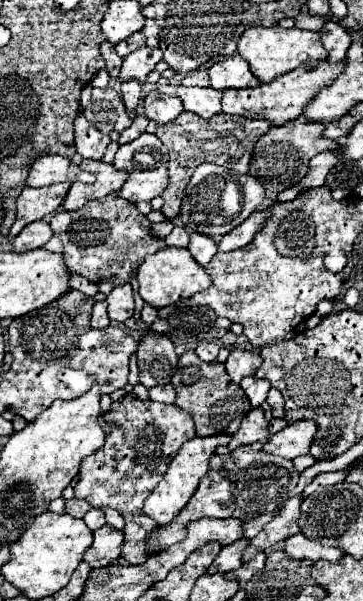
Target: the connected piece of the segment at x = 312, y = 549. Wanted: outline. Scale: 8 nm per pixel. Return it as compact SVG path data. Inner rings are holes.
M302 533L292 535L284 541L284 551L292 557L292 559L310 559L310 561L320 561L326 559L330 563L336 563L344 553L336 547L322 547L316 541L310 541L308 537L304 537Z

